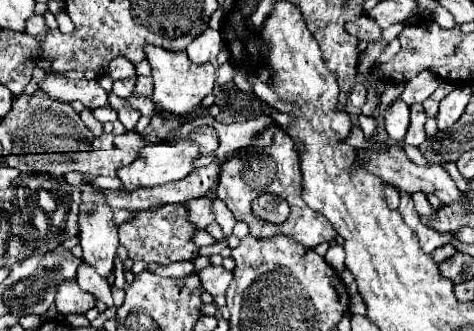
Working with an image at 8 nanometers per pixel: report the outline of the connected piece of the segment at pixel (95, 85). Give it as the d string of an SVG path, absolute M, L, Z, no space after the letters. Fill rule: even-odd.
M47 71L45 79L39 83L39 89L57 101L65 103L81 101L87 109L97 109L107 105L107 93L105 89L101 89L99 81L89 81L89 79L71 81L63 75Z

